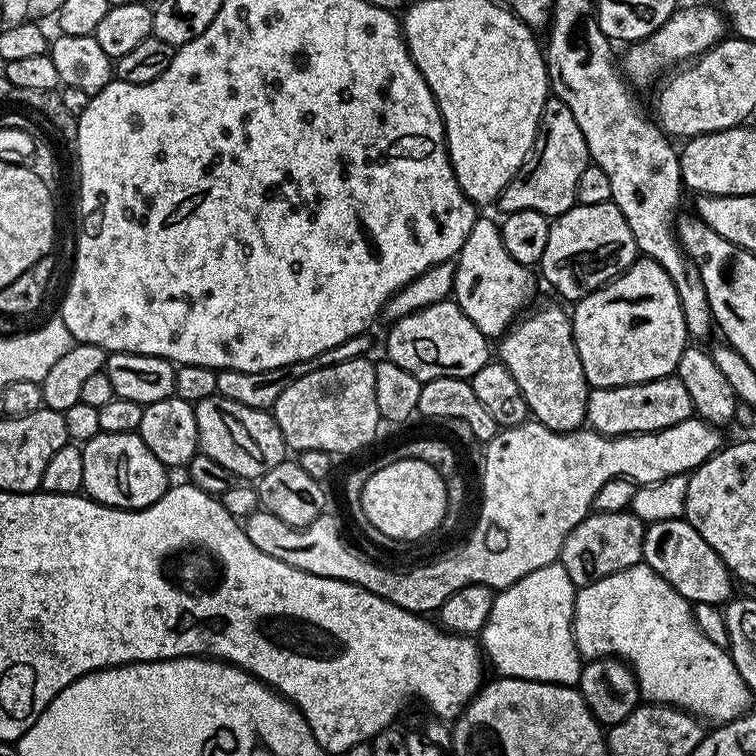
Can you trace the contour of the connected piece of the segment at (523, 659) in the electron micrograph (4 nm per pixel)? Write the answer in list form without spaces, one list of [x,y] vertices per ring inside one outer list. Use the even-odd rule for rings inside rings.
[[[559,562],[542,566],[542,570],[518,578],[509,588],[499,589],[482,633],[482,652],[487,663],[492,663],[501,677],[579,685],[582,657],[572,633],[577,591],[570,574],[566,574],[566,566]]]

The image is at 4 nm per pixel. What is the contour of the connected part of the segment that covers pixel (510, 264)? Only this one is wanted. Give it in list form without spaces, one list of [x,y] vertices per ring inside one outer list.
[[[478,218],[474,222],[470,234],[466,234],[466,242],[460,247],[460,255],[455,257],[454,267],[456,277],[452,283],[452,296],[455,304],[463,310],[466,318],[470,318],[470,322],[474,322],[474,326],[478,326],[478,330],[482,330],[484,336],[503,336],[525,311],[524,303],[532,296],[532,276],[528,273],[531,272],[529,265],[514,262],[514,258],[510,258],[510,253],[506,251],[506,246],[502,246],[500,225],[495,219],[492,221]]]

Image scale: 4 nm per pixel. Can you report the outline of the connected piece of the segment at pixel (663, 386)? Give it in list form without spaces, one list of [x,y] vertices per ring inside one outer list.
[[[676,374],[645,384],[617,388],[593,388],[588,394],[587,427],[603,436],[636,436],[640,432],[661,432],[683,420],[693,419],[690,393]]]

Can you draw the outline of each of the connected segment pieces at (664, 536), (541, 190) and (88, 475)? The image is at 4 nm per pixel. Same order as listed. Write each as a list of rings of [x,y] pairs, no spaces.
[[[687,518],[654,521],[645,527],[643,563],[651,566],[662,578],[666,578],[666,582],[670,582],[670,586],[674,586],[674,590],[678,590],[678,594],[682,594],[682,598],[693,605],[723,606],[733,599],[732,572],[726,562],[718,558],[714,546],[710,546],[710,542],[706,542],[706,538],[702,538],[702,534],[698,534],[698,530],[690,526]]]
[[[550,98],[544,103],[540,129],[536,131],[532,149],[517,170],[516,177],[502,190],[498,201],[501,213],[538,210],[549,218],[561,216],[576,203],[578,178],[589,163],[586,138],[582,138],[582,130],[578,130],[578,122],[574,122],[570,106],[566,106],[566,102]]]
[[[100,432],[82,445],[83,491],[99,504],[111,508],[148,508],[162,498],[170,487],[169,469],[134,432],[110,434]]]

